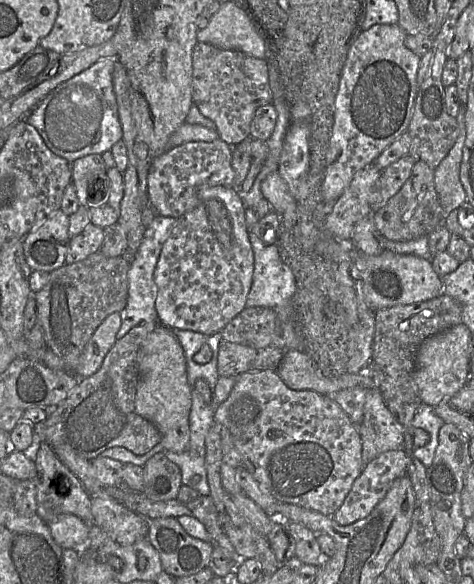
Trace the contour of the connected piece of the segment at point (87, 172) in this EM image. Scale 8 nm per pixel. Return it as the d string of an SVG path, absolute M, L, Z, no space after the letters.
M91 154L79 158L72 163L71 183L76 188L77 198L81 206L92 207L89 199L93 180L106 173L106 166L102 155Z

